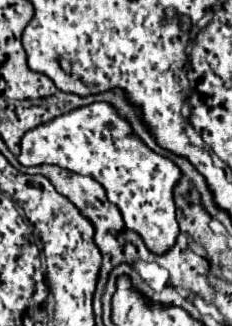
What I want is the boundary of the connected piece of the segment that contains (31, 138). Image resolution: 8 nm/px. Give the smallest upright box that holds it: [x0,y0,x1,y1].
[19,101,181,253]

